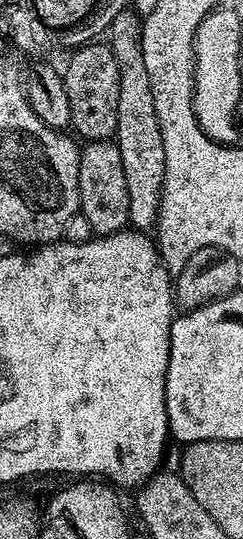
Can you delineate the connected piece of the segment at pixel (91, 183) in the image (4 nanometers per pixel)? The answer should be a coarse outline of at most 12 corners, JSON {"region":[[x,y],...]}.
{"region":[[117,145],[80,148],[79,215],[96,236],[129,227]]}

